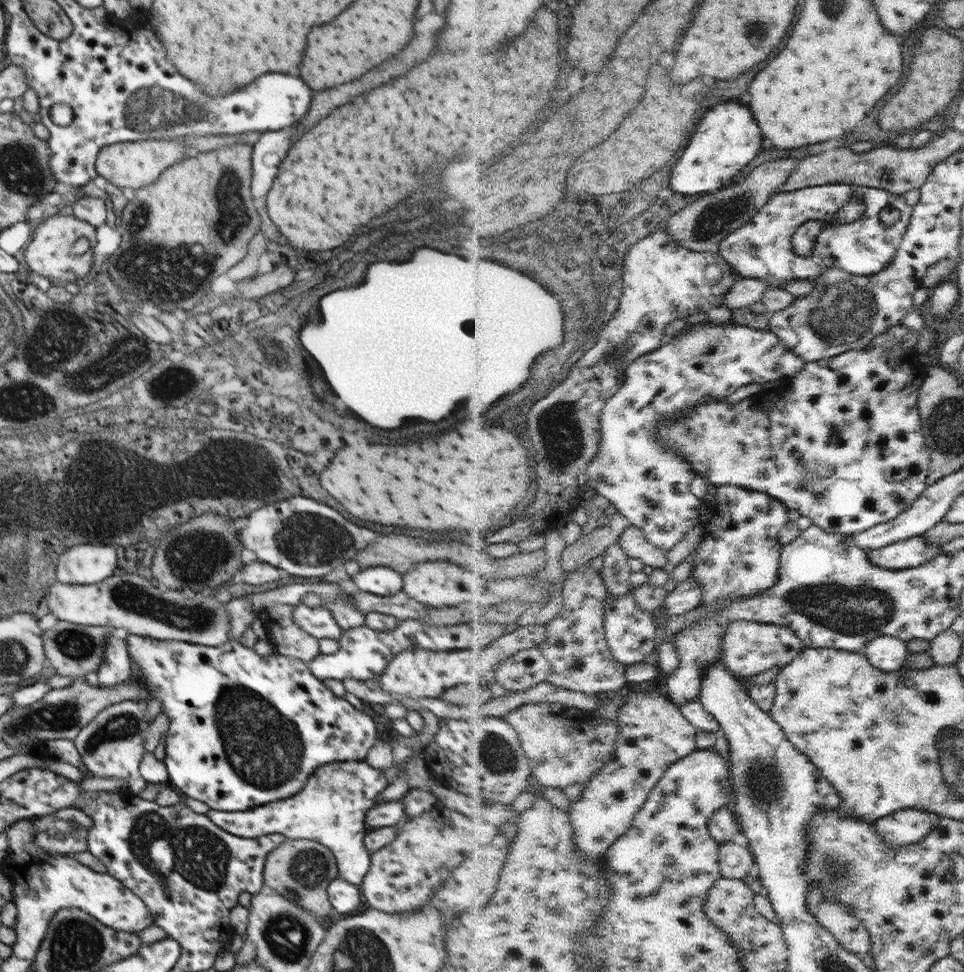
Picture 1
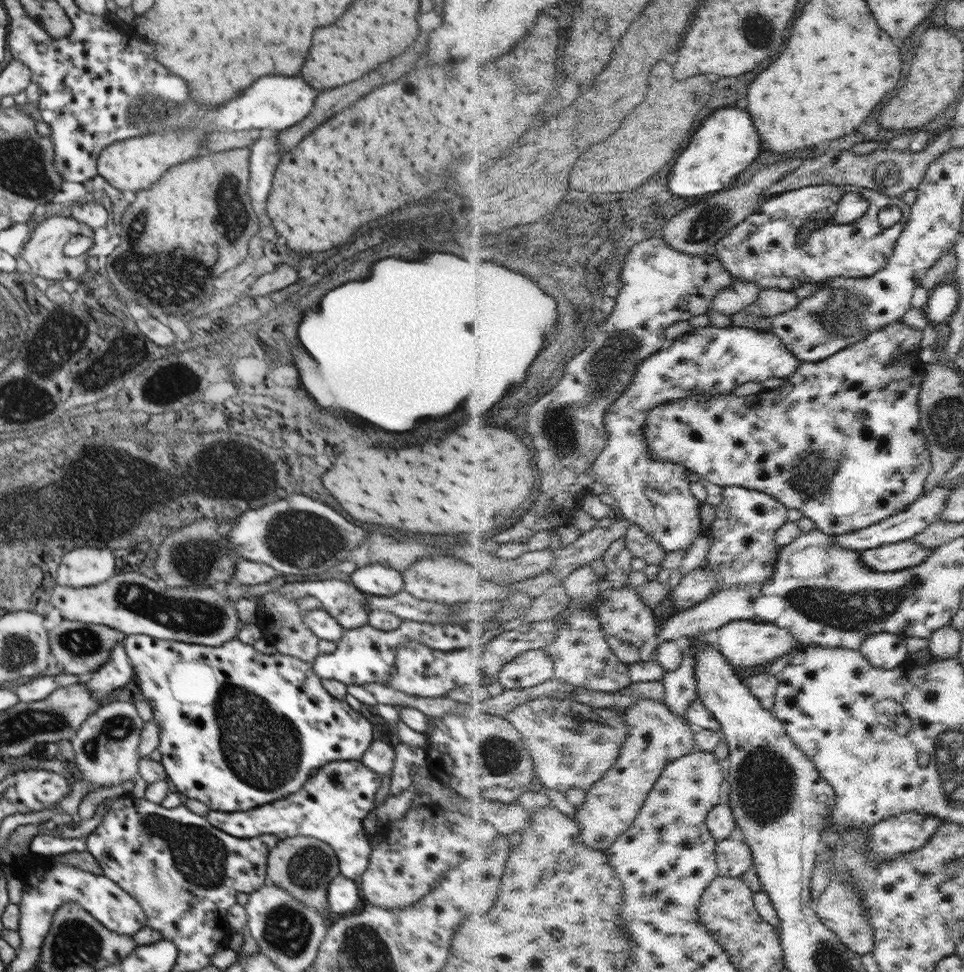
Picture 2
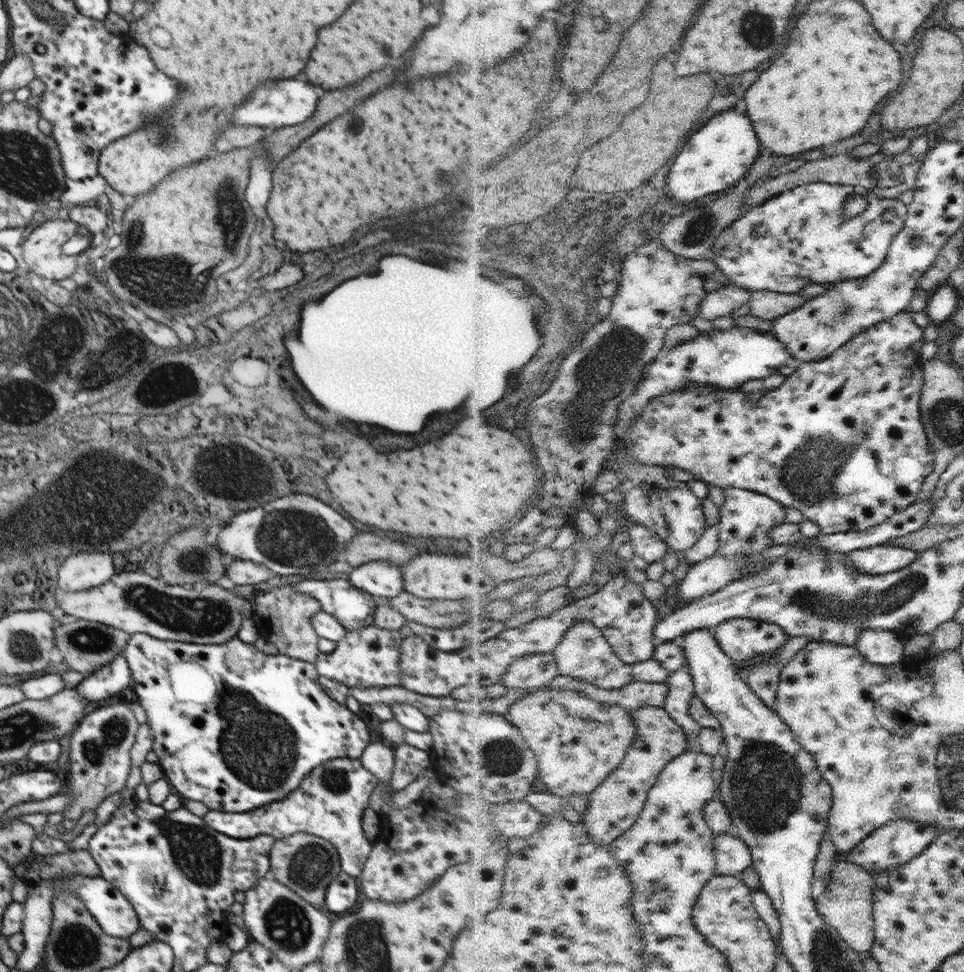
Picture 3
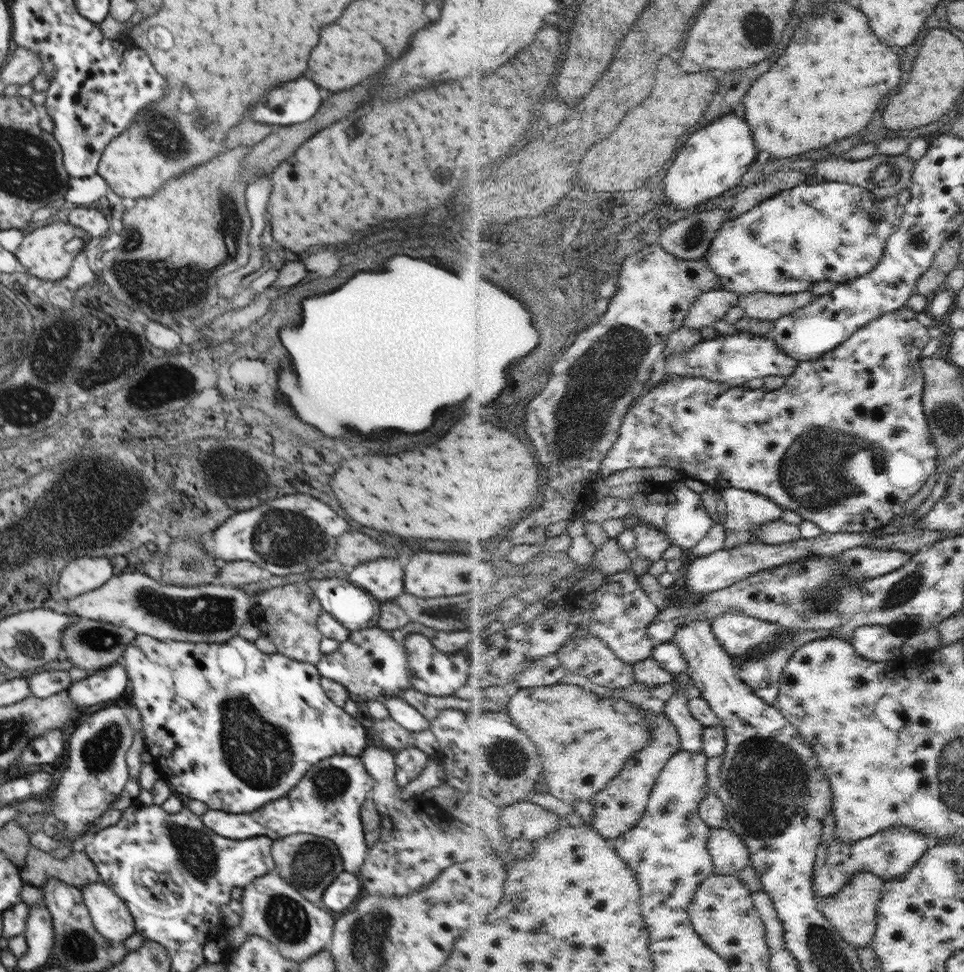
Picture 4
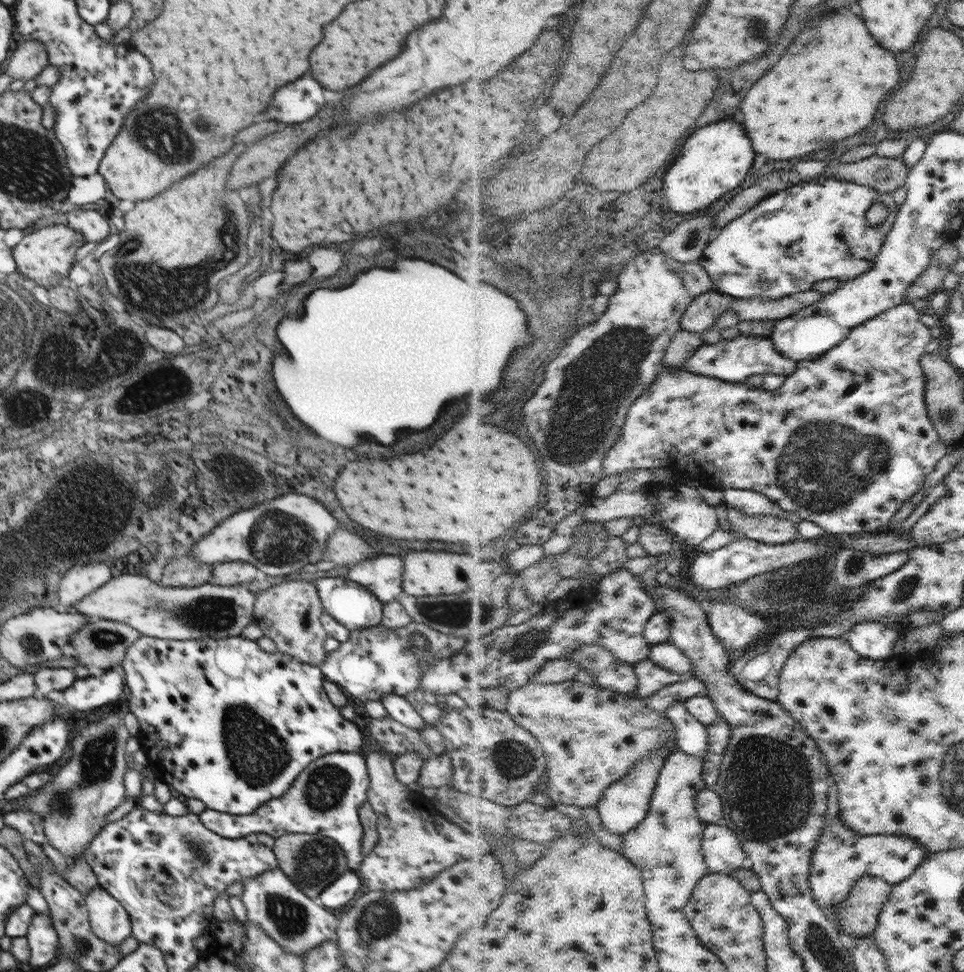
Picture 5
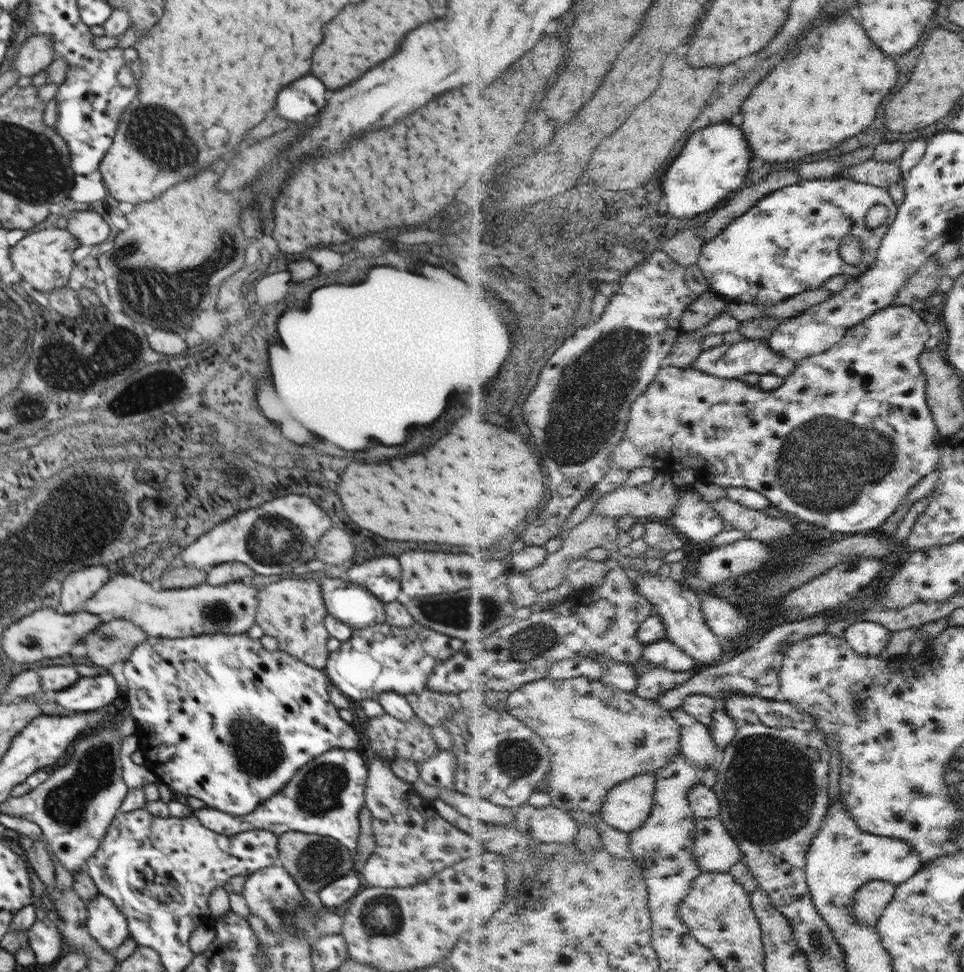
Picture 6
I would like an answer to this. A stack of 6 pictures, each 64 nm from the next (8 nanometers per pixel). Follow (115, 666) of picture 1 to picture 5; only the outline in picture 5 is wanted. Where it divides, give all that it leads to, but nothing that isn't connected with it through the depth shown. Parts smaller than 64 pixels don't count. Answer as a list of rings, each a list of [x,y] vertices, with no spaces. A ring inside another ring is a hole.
[[[113,669],[106,670],[98,678],[90,676],[77,679],[70,687],[62,691],[66,710],[86,711],[100,708],[126,694],[124,678]]]

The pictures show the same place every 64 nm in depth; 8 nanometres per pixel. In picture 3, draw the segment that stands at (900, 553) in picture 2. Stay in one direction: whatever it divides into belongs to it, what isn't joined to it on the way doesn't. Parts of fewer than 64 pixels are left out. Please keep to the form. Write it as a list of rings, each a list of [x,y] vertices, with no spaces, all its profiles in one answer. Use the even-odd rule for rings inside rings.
[[[902,544],[866,547],[849,552],[854,566],[864,574],[888,574],[905,569],[918,560],[920,551]]]

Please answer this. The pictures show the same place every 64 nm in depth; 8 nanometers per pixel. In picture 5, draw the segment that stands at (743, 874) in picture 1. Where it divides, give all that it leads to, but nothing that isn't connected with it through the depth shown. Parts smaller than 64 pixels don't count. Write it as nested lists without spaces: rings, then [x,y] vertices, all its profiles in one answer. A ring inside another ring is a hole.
[[[706,821],[704,854],[712,873],[735,874],[740,867],[748,866],[750,862],[740,836],[723,822]]]

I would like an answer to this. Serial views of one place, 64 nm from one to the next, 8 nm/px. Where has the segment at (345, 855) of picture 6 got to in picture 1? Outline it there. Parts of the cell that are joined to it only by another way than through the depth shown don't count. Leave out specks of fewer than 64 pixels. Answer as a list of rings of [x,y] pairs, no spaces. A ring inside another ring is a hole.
[[[288,839],[268,853],[265,860],[263,879],[274,893],[290,899],[303,910],[316,916],[328,916],[332,909],[327,895],[327,886],[338,878],[334,854],[322,843],[308,839]]]

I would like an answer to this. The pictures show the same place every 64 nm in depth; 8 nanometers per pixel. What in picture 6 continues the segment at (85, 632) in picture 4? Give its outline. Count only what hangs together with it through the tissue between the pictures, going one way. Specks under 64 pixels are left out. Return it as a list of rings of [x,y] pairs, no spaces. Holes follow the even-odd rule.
[[[109,619],[82,640],[91,665],[104,669],[124,663],[133,649],[149,640],[149,635],[136,624],[124,619]]]

